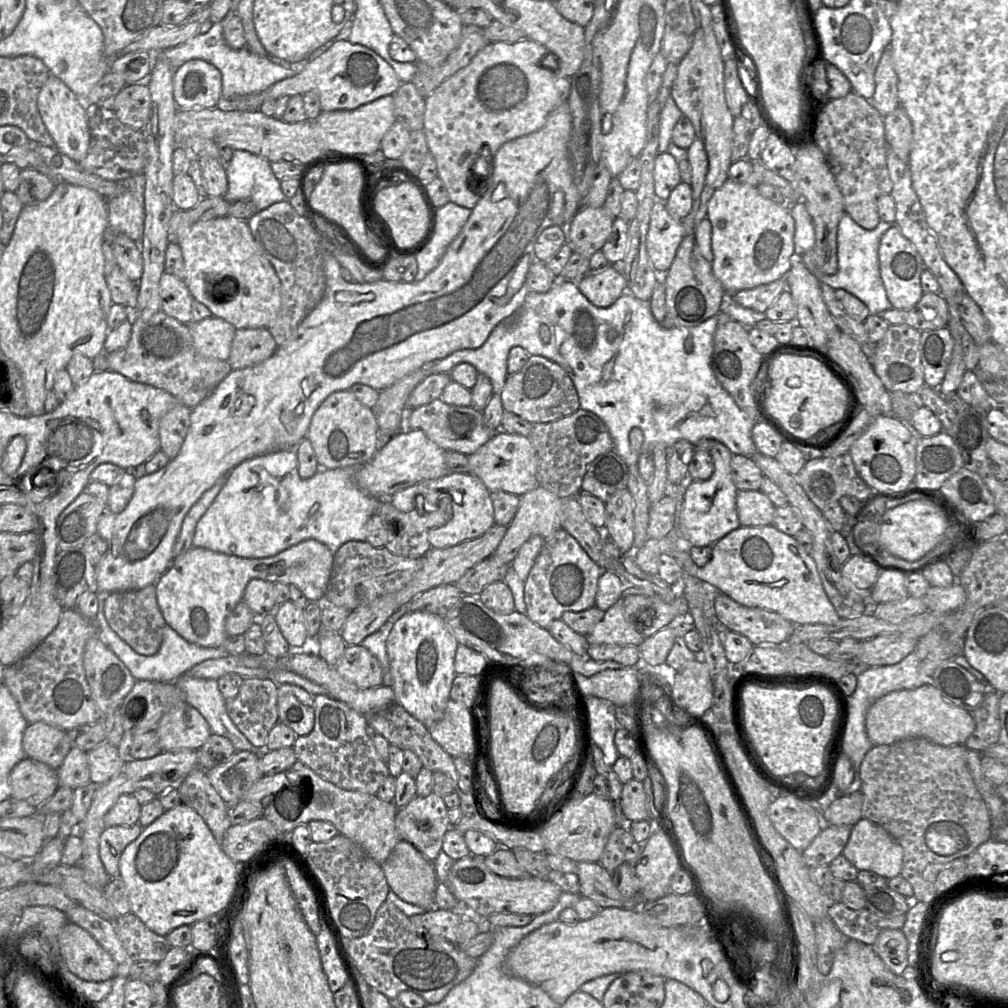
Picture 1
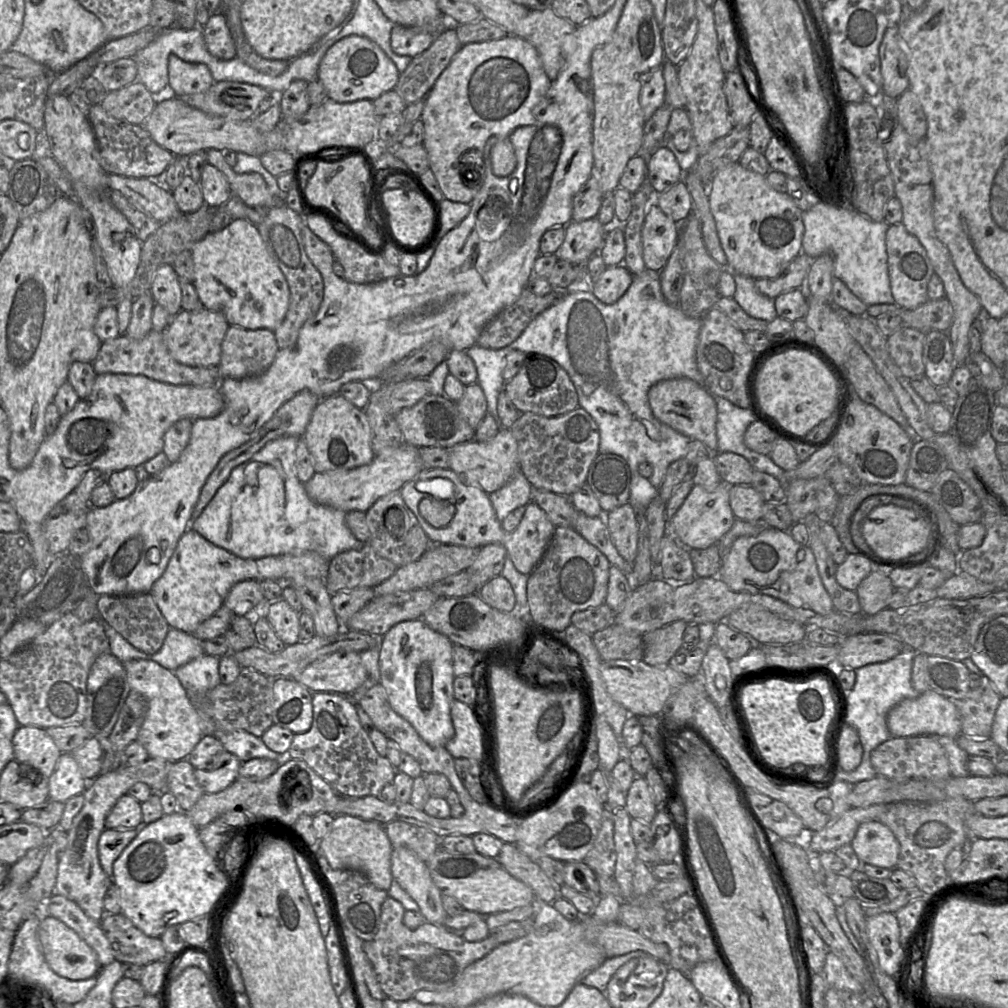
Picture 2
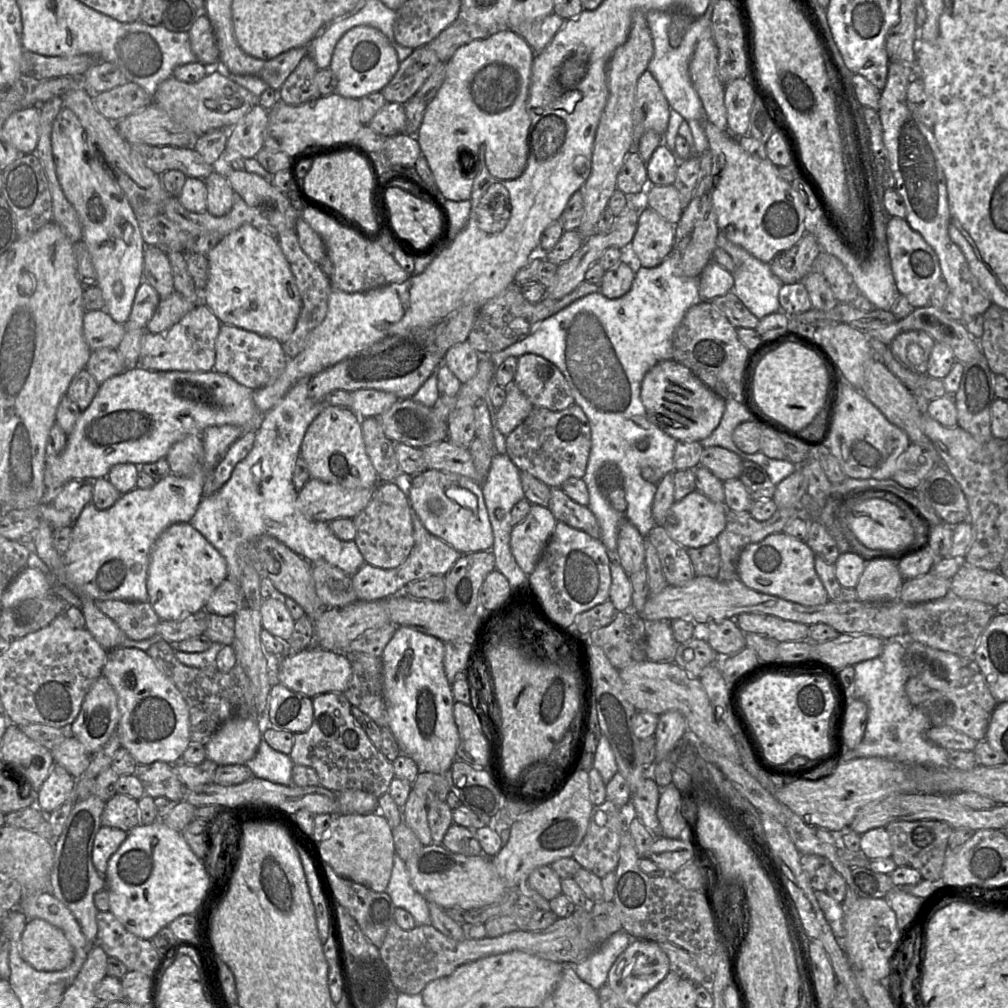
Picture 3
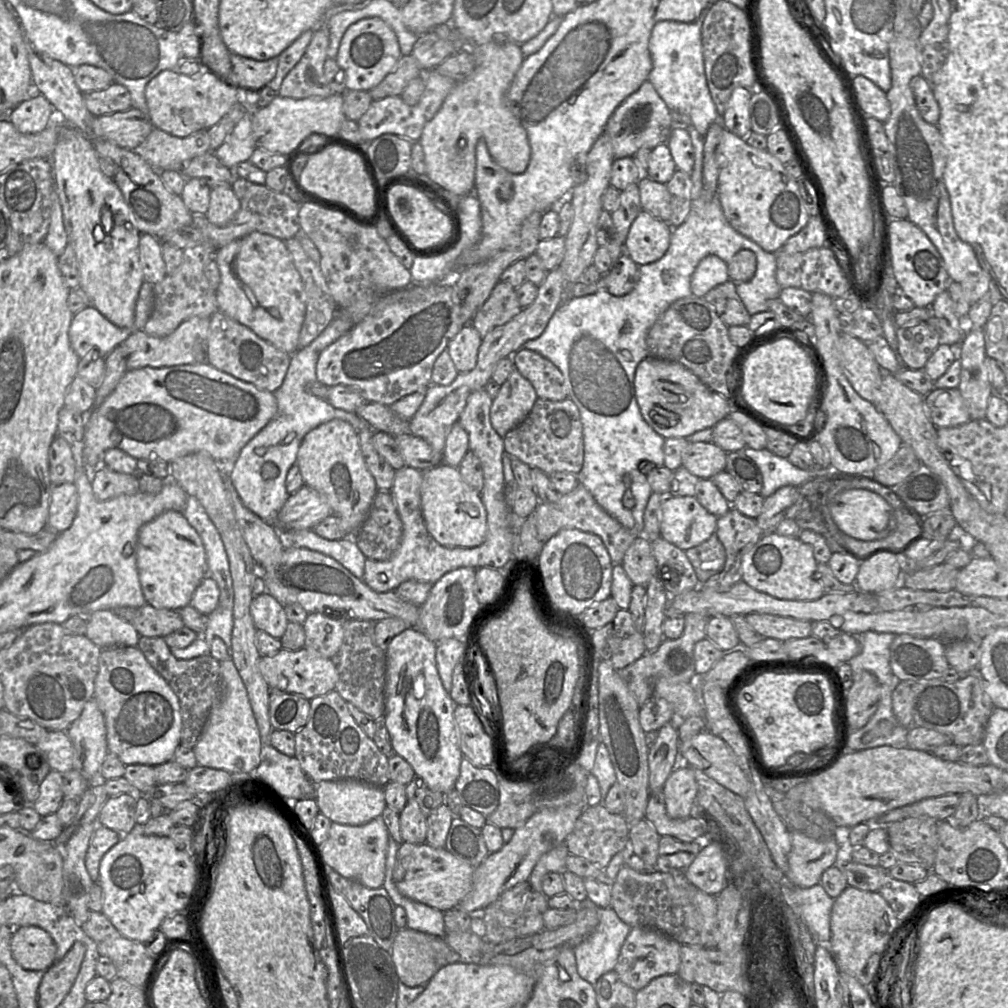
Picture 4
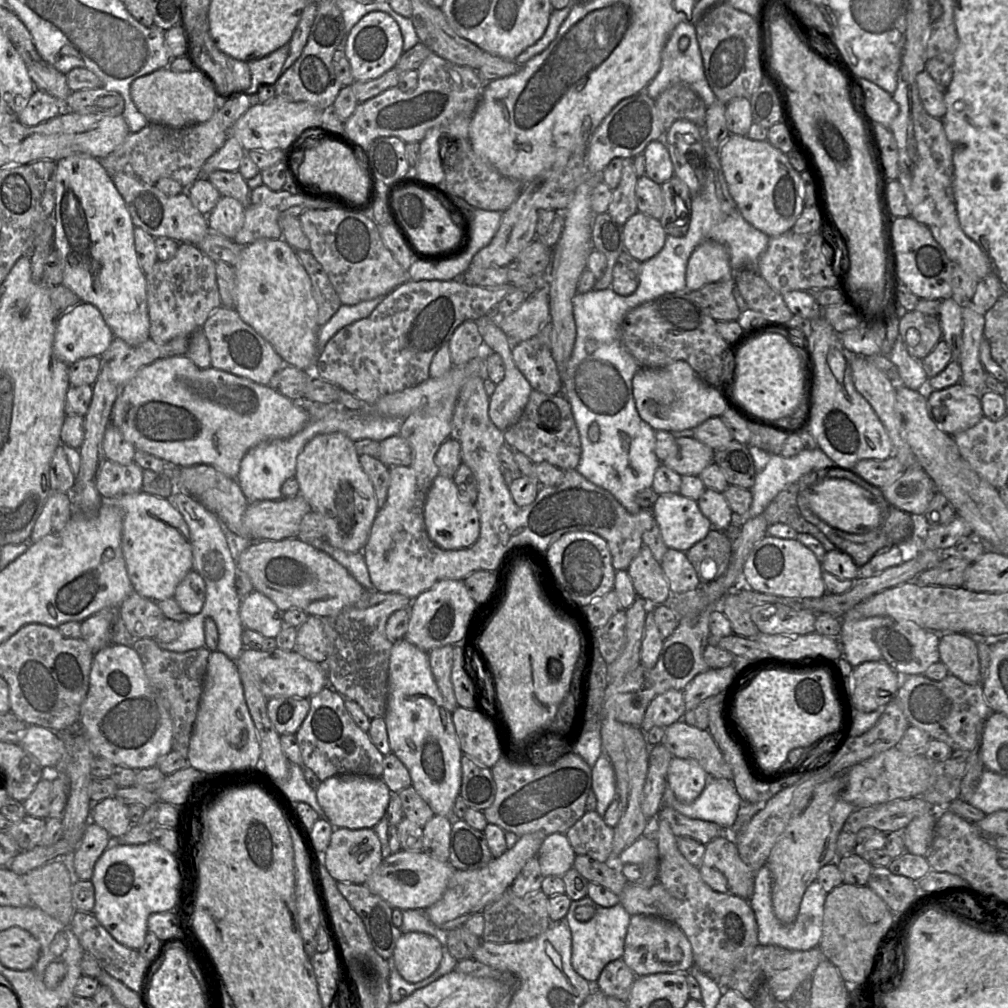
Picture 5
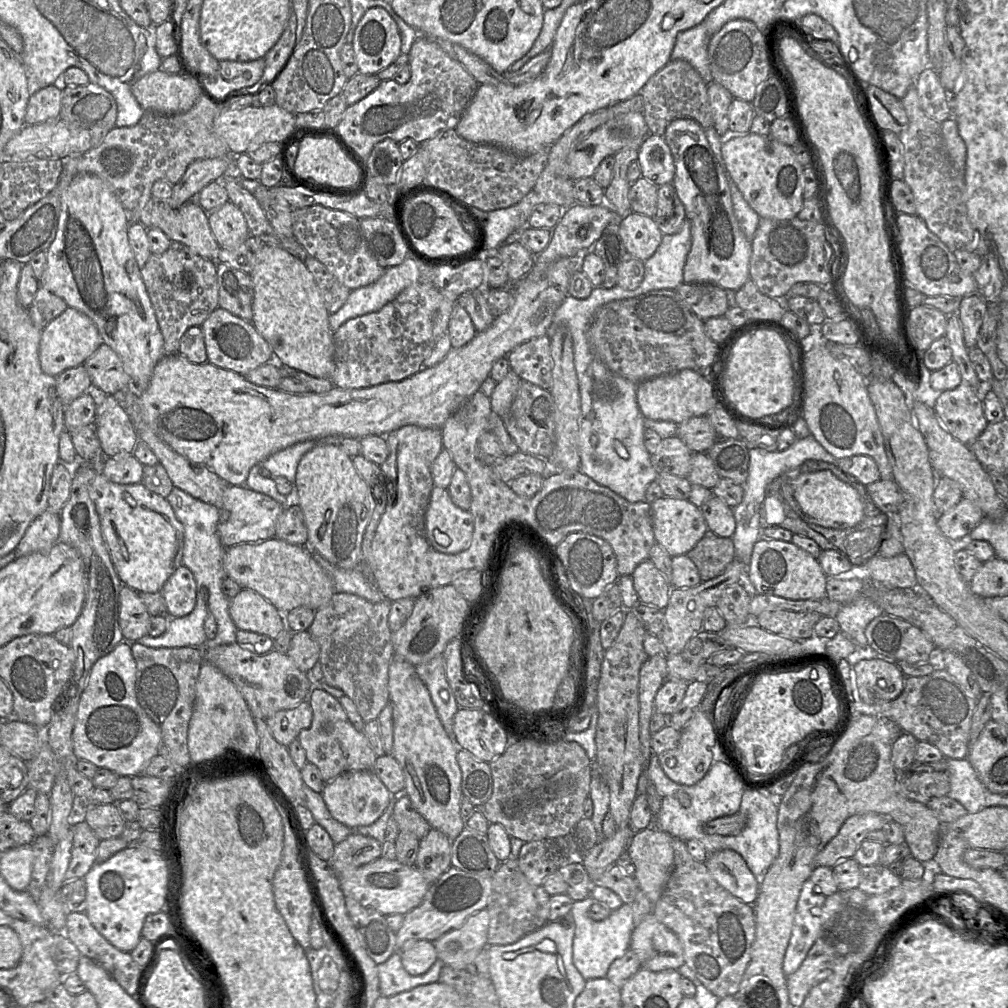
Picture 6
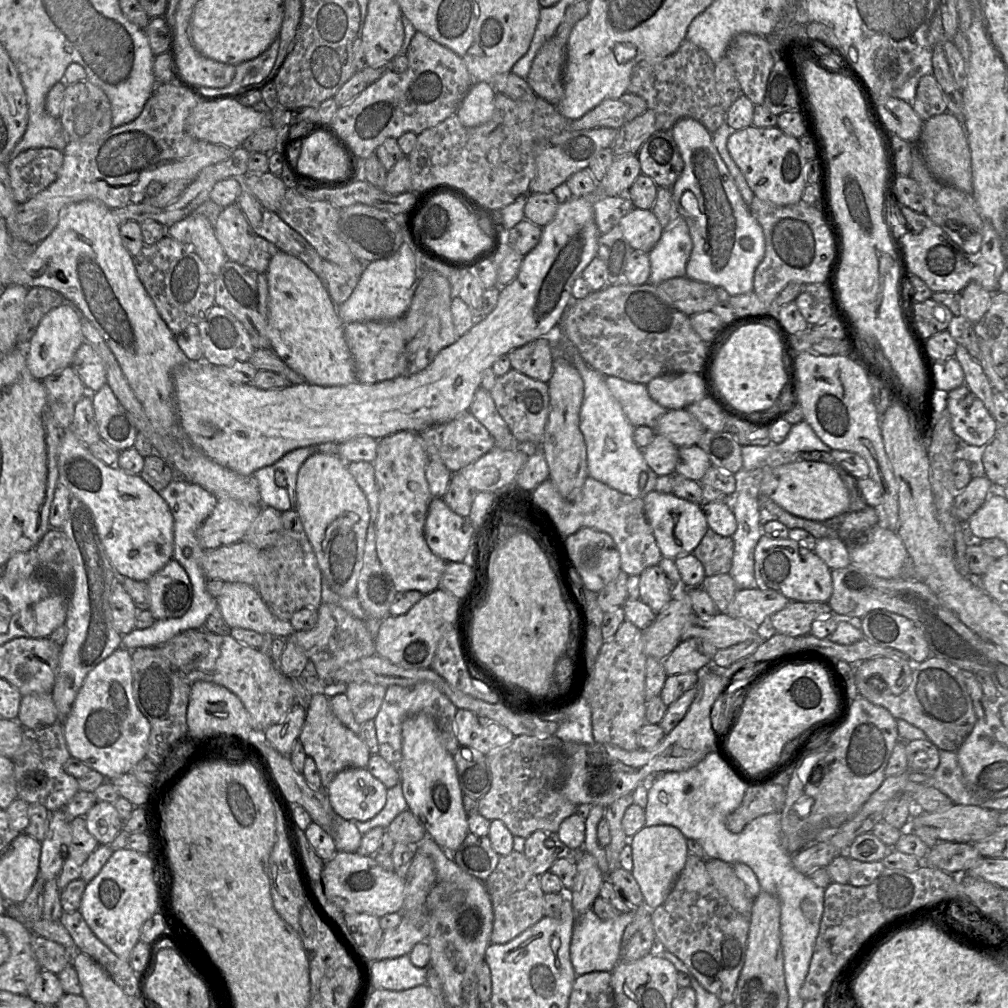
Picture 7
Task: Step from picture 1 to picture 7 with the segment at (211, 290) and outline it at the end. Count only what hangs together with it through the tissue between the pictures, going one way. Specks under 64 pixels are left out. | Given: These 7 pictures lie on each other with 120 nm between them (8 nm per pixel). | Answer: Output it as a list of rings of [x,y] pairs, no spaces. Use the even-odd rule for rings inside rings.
[[[278,252],[266,271],[268,283],[267,336],[271,350],[305,382],[319,386],[342,386],[356,381],[352,355],[344,337],[344,323],[320,278],[300,259]]]

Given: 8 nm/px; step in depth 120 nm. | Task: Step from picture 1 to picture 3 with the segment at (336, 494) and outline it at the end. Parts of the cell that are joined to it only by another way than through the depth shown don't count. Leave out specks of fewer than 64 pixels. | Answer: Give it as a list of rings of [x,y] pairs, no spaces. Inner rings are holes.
[[[310,378],[299,380],[272,409],[263,414],[251,451],[236,464],[228,481],[218,491],[202,497],[194,516],[189,521],[223,556],[227,563],[227,579],[233,583],[239,584],[240,579],[238,546],[253,544],[261,535],[275,537],[311,563],[327,562],[350,576],[366,563],[354,540],[339,539],[331,531],[329,522],[310,520],[297,507],[298,492],[292,481],[295,463],[300,456],[301,443],[308,426],[326,406],[324,401],[316,401],[309,397],[309,380]]]

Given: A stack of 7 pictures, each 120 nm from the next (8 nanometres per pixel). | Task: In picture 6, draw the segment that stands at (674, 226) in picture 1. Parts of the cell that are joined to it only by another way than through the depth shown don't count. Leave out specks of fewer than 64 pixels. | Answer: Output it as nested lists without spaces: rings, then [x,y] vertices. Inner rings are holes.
[[[631,212],[620,220],[620,236],[626,251],[645,261],[660,245],[663,234],[653,217]]]

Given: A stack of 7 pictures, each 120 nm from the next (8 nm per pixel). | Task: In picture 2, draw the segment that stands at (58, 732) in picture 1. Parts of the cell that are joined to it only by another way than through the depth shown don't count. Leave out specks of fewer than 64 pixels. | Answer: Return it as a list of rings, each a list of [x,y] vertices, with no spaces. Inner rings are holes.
[[[19,726],[12,738],[14,759],[36,768],[41,777],[50,777],[62,752],[46,729]]]

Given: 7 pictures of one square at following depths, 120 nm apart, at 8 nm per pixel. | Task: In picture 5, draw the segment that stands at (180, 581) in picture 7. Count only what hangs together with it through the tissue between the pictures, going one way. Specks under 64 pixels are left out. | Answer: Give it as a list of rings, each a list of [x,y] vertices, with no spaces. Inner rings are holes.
[[[190,570],[176,587],[173,598],[189,615],[200,613],[205,602],[206,585],[199,573]]]

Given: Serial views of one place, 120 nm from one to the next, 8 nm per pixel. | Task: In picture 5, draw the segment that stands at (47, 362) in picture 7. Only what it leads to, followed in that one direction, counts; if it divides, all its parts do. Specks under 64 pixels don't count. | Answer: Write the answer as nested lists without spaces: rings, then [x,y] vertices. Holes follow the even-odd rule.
[[[80,302],[57,319],[53,352],[58,359],[70,366],[83,358],[100,357],[113,339],[113,332],[98,308],[90,303]]]

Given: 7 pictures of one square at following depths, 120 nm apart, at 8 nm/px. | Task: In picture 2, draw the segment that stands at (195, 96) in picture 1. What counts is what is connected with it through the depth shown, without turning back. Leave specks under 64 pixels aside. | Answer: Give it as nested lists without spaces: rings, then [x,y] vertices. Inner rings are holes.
[[[172,54],[168,59],[169,93],[182,97],[203,93],[213,84],[210,70],[202,63],[188,63]]]

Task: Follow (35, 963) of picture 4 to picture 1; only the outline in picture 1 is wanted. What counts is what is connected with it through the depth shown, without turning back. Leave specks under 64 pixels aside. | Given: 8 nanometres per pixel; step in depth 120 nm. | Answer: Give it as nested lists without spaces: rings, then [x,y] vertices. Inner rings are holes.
[[[68,921],[58,935],[58,944],[63,964],[78,978],[101,982],[116,976],[112,956],[79,925]]]

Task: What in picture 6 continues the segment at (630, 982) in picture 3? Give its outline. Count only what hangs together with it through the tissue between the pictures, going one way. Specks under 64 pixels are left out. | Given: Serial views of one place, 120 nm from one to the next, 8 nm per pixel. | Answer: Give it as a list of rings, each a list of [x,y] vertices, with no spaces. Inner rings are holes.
[[[652,913],[634,927],[630,949],[637,955],[641,968],[650,971],[678,970],[685,963],[679,938]]]

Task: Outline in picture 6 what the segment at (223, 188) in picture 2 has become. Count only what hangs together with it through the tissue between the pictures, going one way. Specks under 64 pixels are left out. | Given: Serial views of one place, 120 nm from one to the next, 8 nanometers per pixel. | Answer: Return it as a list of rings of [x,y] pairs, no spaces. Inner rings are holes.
[[[229,200],[209,212],[208,220],[213,236],[221,248],[237,248],[250,236],[242,211]]]

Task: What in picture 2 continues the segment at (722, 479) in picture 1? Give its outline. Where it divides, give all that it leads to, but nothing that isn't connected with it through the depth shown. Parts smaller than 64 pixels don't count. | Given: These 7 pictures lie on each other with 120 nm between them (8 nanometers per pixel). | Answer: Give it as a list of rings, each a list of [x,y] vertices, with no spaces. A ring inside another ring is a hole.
[[[689,378],[661,380],[649,389],[648,400],[653,415],[659,421],[690,439],[701,441],[712,453],[720,453],[716,435],[717,406],[704,385]],[[720,482],[716,488],[704,488],[700,485],[693,485],[690,493],[684,500],[681,507],[671,518],[671,520],[669,520],[668,534],[671,534],[673,537],[675,537],[675,539],[685,548],[706,549],[712,545],[716,545],[730,530],[735,521],[735,516],[730,506],[730,486],[733,485],[727,485],[724,482]]]

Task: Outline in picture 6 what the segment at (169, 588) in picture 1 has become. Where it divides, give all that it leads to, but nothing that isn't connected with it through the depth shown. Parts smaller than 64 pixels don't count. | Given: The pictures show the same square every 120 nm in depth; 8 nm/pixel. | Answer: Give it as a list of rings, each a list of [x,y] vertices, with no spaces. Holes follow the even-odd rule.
[[[98,465],[89,495],[99,516],[101,532],[112,562],[123,585],[137,592],[159,592],[169,577],[182,565],[184,528],[168,500],[137,484],[109,481]]]

